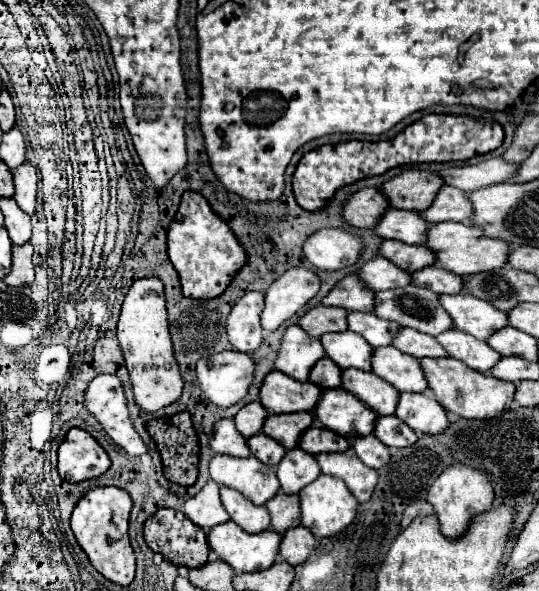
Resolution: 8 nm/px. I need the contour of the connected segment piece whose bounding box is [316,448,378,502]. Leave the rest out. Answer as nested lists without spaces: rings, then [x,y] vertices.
[[[350,448],[342,454],[318,454],[316,460],[322,474],[342,478],[358,502],[370,500],[378,482],[378,472],[362,464]]]

